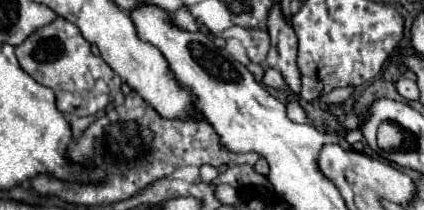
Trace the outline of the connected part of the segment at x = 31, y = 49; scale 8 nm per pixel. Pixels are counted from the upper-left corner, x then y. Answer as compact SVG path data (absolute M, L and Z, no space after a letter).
M56 17L52 23L26 37L16 47L16 57L30 77L56 93L60 111L76 113L78 117L102 111L110 101L114 101L114 95L122 85L120 77L108 67L108 63L90 51L90 43L82 37L78 27L64 17Z

